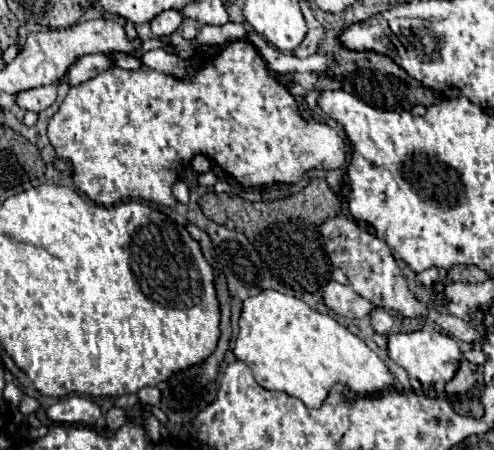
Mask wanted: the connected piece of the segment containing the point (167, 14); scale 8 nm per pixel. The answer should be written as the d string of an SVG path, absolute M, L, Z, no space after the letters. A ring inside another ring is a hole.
M164 10L150 22L150 28L154 36L168 38L180 28L180 24L182 24L182 14L178 10Z

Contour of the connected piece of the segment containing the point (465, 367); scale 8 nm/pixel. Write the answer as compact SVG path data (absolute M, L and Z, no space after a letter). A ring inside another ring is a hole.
M462 360L456 376L446 384L446 392L448 392L448 394L468 392L468 390L476 384L476 370L478 370L478 368L476 368L474 364L470 364L468 360Z

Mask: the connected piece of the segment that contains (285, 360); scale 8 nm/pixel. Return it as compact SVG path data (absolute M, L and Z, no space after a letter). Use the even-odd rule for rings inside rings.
M264 290L254 298L244 300L242 316L240 316L240 334L236 340L234 354L238 360L250 366L256 382L266 390L280 390L298 400L302 400L308 408L320 408L330 394L334 384L346 384L350 392L356 394L378 394L386 388L394 386L394 374L388 366L372 352L364 340L354 336L348 328L340 326L332 316L312 310L306 302L280 294L276 290Z

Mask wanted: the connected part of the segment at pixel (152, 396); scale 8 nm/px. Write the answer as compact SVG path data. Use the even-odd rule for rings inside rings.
M144 387L137 395L143 405L156 405L161 400L161 391L157 387Z

